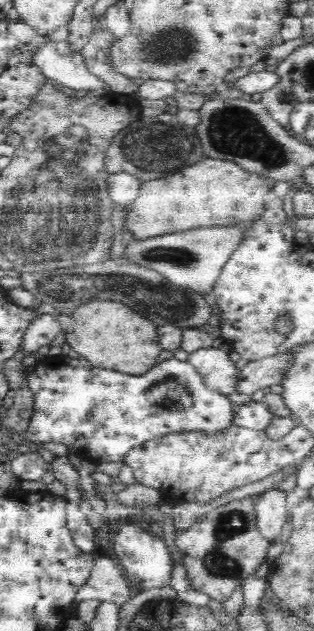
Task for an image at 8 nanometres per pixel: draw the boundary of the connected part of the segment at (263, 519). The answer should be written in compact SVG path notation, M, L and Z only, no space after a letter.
M276 489L266 491L257 502L256 512L260 534L270 542L274 541L286 522L286 494Z

